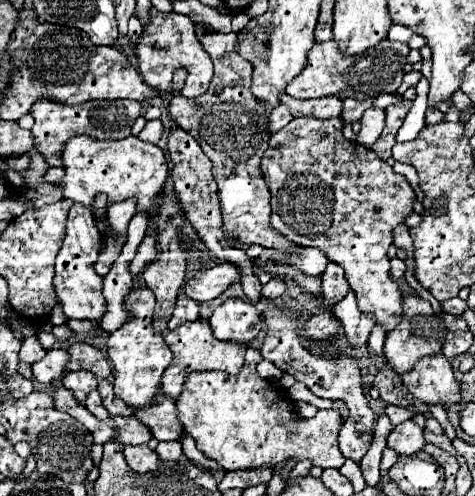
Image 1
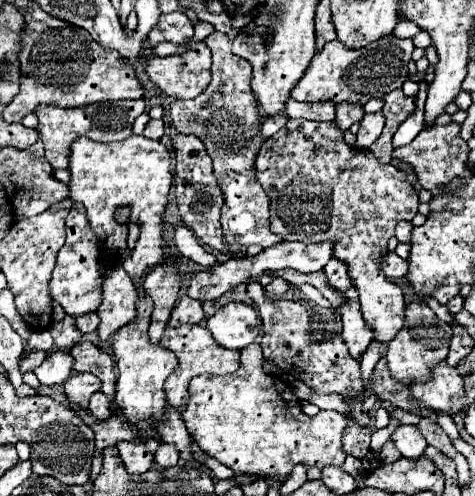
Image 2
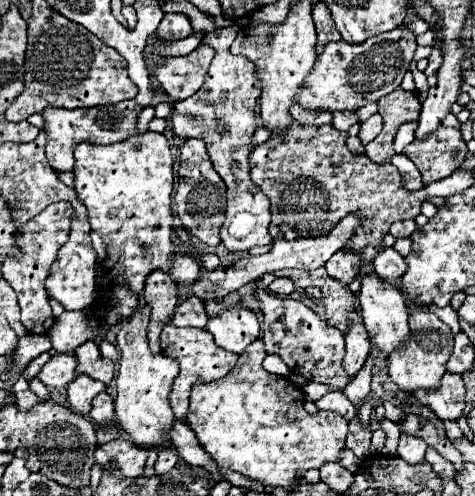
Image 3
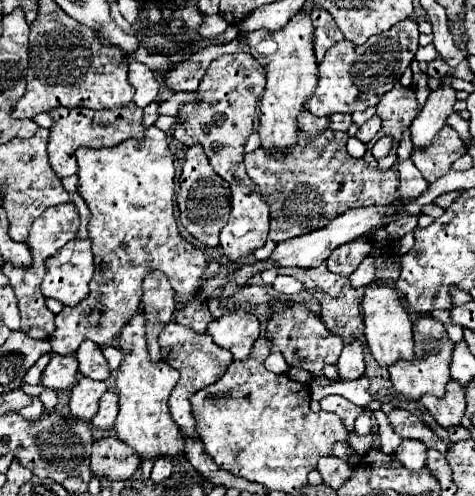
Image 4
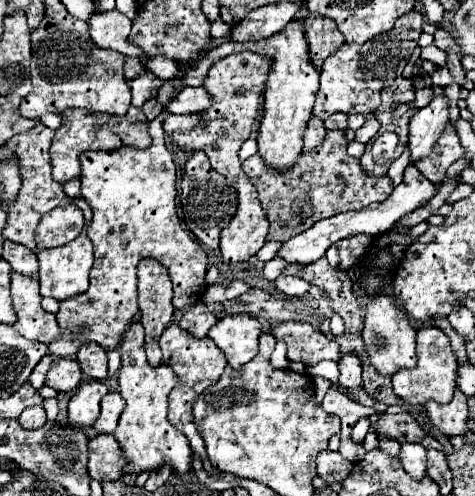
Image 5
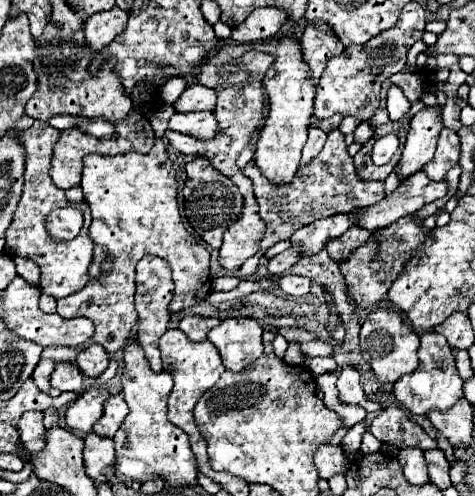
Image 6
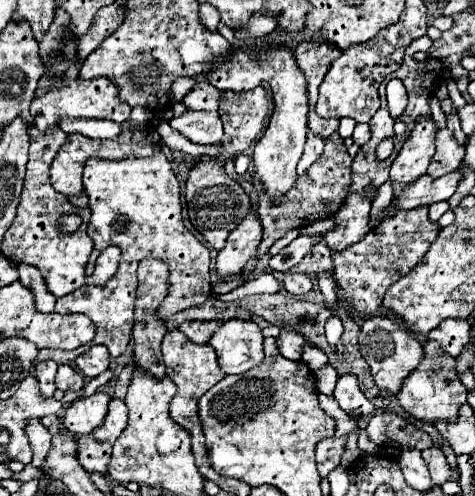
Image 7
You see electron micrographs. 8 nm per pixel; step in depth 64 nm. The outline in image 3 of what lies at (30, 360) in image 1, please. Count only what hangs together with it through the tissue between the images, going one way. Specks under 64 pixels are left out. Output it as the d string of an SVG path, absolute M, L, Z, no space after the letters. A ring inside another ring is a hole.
M44 352L42 356L38 356L36 360L32 360L32 362L28 364L28 368L24 370L24 374L22 374L22 376L24 376L26 380L36 378L36 376L38 376L38 372L40 372L40 368L42 368L42 366L44 366L48 360L50 360L50 352Z

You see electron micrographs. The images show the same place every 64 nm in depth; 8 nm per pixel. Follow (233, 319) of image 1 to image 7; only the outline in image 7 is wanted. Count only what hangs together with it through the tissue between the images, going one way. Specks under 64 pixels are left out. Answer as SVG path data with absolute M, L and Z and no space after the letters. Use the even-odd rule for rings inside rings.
M228 320L210 338L224 374L244 374L264 360L262 332L254 322Z

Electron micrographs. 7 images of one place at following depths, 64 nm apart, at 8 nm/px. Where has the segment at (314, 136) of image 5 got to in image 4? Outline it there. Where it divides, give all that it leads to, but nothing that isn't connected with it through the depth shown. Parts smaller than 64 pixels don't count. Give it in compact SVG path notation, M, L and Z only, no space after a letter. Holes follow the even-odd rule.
M302 112L298 128L300 128L300 132L304 132L304 136L312 138L312 136L318 136L318 132L328 128L328 118L318 118L310 112Z

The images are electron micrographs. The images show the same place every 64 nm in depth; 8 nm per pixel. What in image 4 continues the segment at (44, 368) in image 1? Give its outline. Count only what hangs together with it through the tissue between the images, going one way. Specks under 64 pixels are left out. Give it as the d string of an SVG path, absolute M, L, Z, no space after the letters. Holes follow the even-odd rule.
M54 354L42 374L42 386L52 390L70 390L78 382L78 360L76 356Z

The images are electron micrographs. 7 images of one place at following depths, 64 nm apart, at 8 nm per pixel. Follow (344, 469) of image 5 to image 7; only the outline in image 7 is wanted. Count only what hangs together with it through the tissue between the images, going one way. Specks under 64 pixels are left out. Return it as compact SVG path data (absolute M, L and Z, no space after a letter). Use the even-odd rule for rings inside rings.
M330 436L318 442L316 464L318 464L318 472L322 478L328 476L328 472L340 464L344 446L346 446L346 436Z

